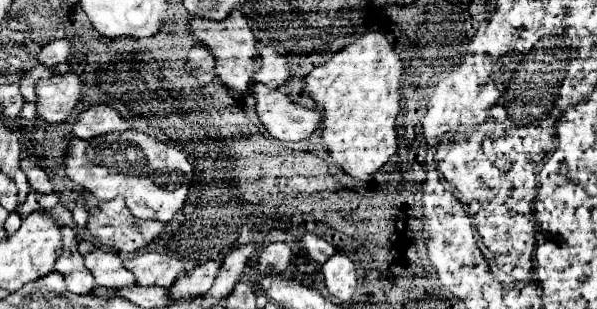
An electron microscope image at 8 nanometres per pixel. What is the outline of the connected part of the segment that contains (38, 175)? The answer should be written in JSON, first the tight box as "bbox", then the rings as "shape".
{"bbox":[23,162,53,194],"shape":[[[23,162],[23,172],[29,180],[29,186],[35,190],[35,192],[41,192],[41,194],[51,194],[53,192],[53,182],[51,178],[45,174],[43,168],[31,164],[31,162]]]}

